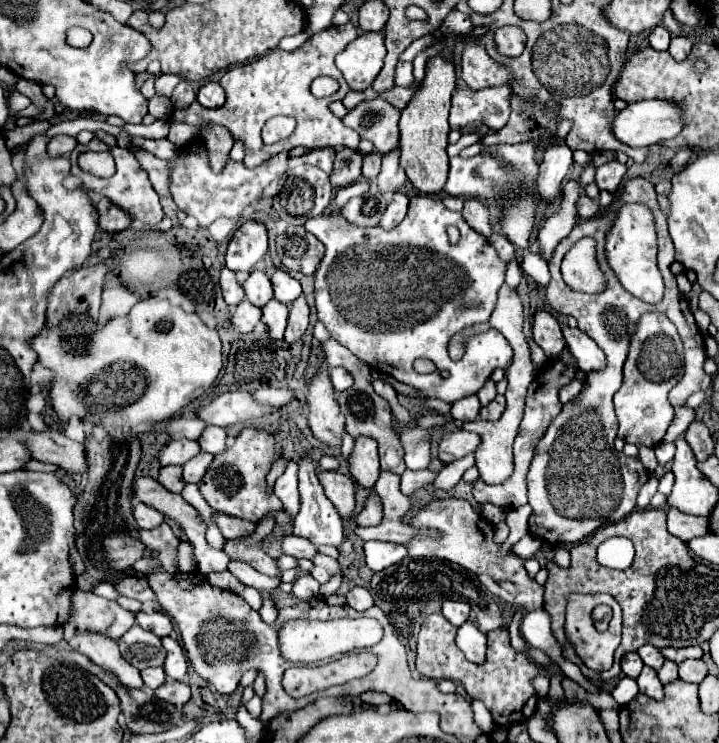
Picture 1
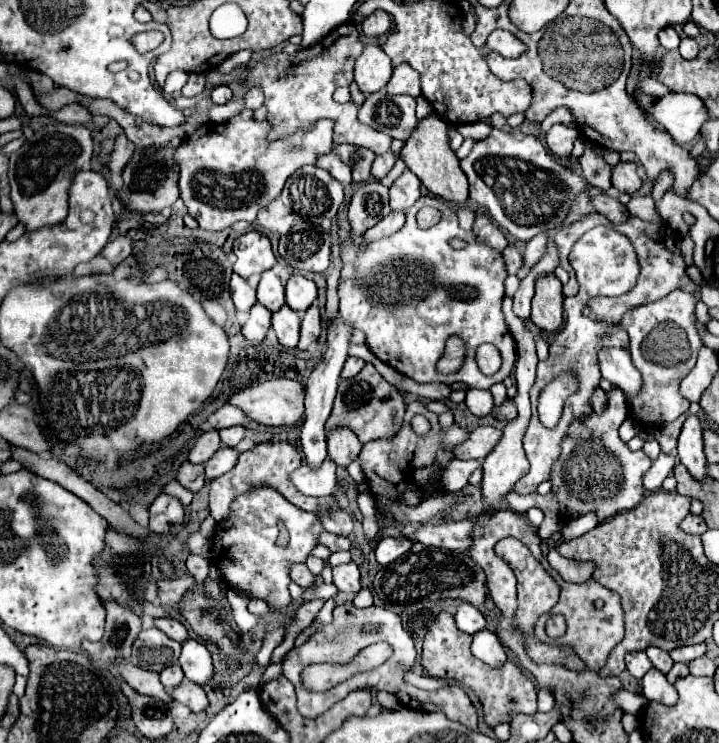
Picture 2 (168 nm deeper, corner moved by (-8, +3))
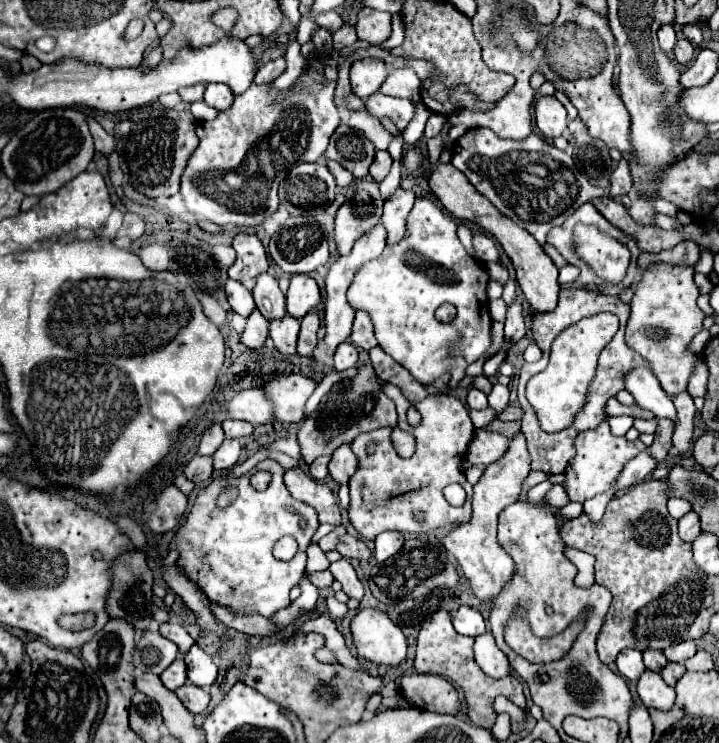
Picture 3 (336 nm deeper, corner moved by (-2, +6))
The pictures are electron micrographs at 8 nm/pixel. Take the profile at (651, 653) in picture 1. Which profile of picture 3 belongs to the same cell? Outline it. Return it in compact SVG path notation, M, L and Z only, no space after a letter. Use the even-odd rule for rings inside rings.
M646 650L644 652L644 664L646 664L648 670L660 672L668 664L668 660L666 660L666 656L660 650Z

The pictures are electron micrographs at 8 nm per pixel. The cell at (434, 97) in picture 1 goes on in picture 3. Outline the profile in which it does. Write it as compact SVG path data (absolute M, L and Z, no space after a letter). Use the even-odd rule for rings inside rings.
M426 162L426 176L428 176L430 190L436 194L436 198L442 202L442 206L450 214L454 214L460 220L476 222L478 226L482 226L484 230L492 232L498 238L498 242L502 244L502 248L506 250L506 254L510 256L510 260L514 264L518 284L526 296L530 310L542 312L542 314L552 312L558 304L558 292L560 292L558 268L544 254L542 246L534 240L534 236L530 236L526 230L512 224L512 220L508 220L506 216L496 212L496 208L492 208L492 204L488 204L488 200L484 200L484 196L480 196L480 192L476 192L476 188L472 188L472 184L468 184L468 180L462 176L462 172L456 172L456 168L452 168L450 162L448 164Z

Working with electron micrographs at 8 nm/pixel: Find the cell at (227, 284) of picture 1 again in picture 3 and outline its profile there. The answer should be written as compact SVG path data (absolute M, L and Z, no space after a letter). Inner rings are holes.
M228 280L226 282L226 296L228 296L228 302L232 306L234 312L238 312L240 316L248 316L256 304L252 300L252 292L244 288L244 284L240 284L238 280Z

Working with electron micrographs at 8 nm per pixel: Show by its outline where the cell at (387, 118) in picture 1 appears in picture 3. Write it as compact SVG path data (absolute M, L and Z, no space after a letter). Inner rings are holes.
M376 92L366 100L366 112L378 120L388 118L398 130L404 130L414 116L414 104L410 100L390 98L382 92Z

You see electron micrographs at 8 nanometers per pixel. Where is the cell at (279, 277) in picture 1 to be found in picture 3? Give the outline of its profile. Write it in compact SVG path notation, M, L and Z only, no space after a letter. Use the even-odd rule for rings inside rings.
M296 274L290 280L290 288L286 294L286 310L294 318L302 318L310 308L320 302L320 288L318 284L304 274Z

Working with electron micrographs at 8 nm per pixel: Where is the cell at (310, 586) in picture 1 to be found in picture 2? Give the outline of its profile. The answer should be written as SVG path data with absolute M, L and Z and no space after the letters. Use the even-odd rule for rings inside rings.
M318 583L318 585L314 585L314 593L316 593L316 597L318 599L330 599L330 597L336 597L338 595L338 589L336 589L336 585L328 585L328 583Z

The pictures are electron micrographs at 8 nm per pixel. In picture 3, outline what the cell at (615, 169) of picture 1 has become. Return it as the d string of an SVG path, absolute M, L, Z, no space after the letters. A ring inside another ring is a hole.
M622 158L618 160L614 172L612 172L612 178L610 178L612 186L610 186L610 192L616 194L616 196L624 196L632 190L632 176L630 176L630 168L628 168L628 162Z

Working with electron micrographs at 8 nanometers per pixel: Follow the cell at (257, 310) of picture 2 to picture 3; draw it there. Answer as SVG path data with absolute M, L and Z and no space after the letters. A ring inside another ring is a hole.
M254 308L242 332L242 344L246 344L248 348L260 348L266 336L268 336L268 320L260 314L258 308Z

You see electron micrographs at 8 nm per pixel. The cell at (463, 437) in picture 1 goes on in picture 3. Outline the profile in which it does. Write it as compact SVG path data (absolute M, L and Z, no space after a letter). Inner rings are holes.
M476 430L474 438L466 450L466 460L474 466L488 466L496 462L508 448L508 438L490 432L490 430Z

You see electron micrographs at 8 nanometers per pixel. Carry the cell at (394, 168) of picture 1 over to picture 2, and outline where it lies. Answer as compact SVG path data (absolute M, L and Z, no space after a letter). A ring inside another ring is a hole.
M406 169L390 187L390 207L394 211L408 211L422 195L420 187L422 183L412 175L412 171Z

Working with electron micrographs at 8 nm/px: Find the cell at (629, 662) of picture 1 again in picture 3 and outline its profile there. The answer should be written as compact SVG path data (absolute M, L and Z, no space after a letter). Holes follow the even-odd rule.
M636 650L620 652L620 656L616 658L616 666L618 666L618 672L632 682L636 682L640 678L640 674L646 670L646 666L642 662L642 652L636 652Z

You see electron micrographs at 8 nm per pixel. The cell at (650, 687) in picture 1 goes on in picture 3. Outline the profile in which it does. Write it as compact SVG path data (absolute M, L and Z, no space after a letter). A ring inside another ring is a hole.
M644 670L638 680L638 696L648 708L670 710L674 704L674 688L670 688L658 672Z

